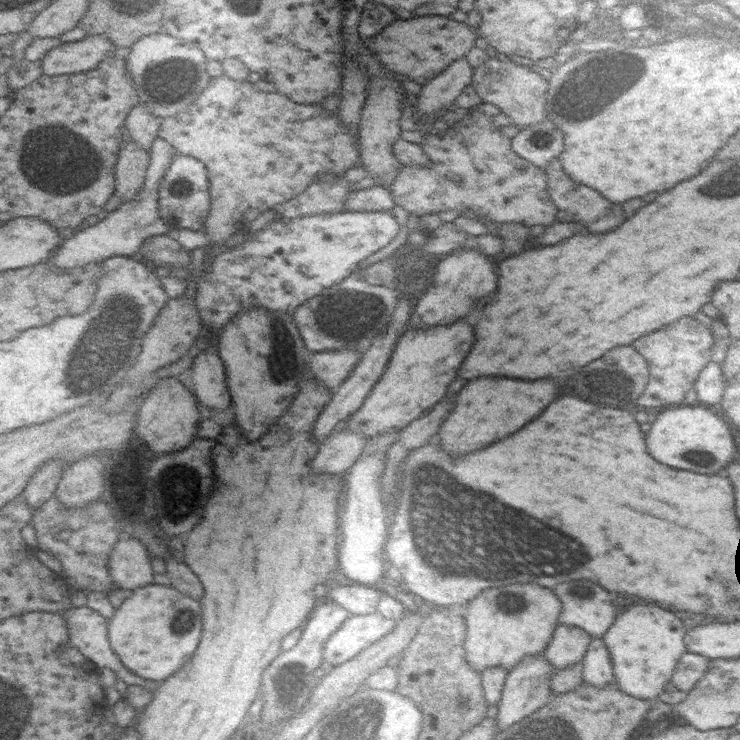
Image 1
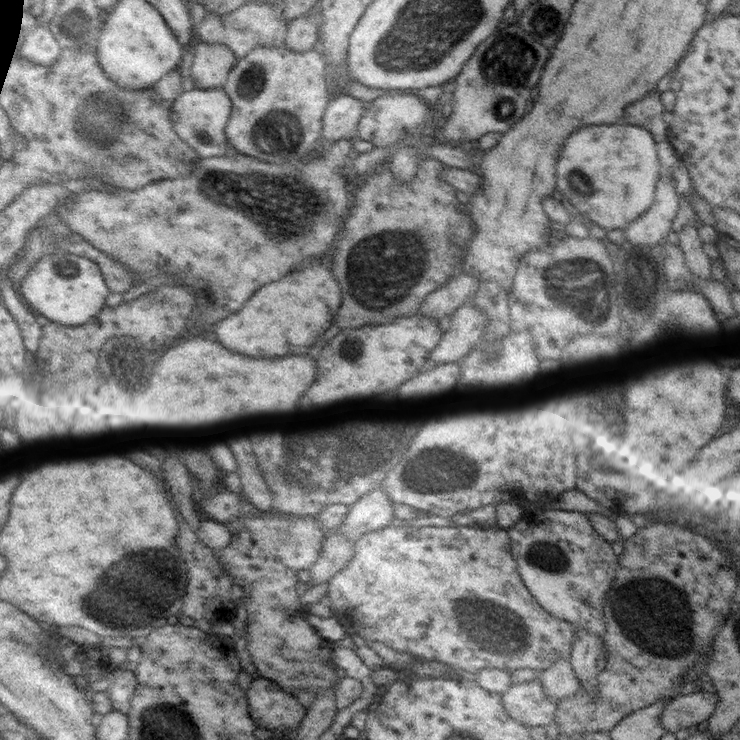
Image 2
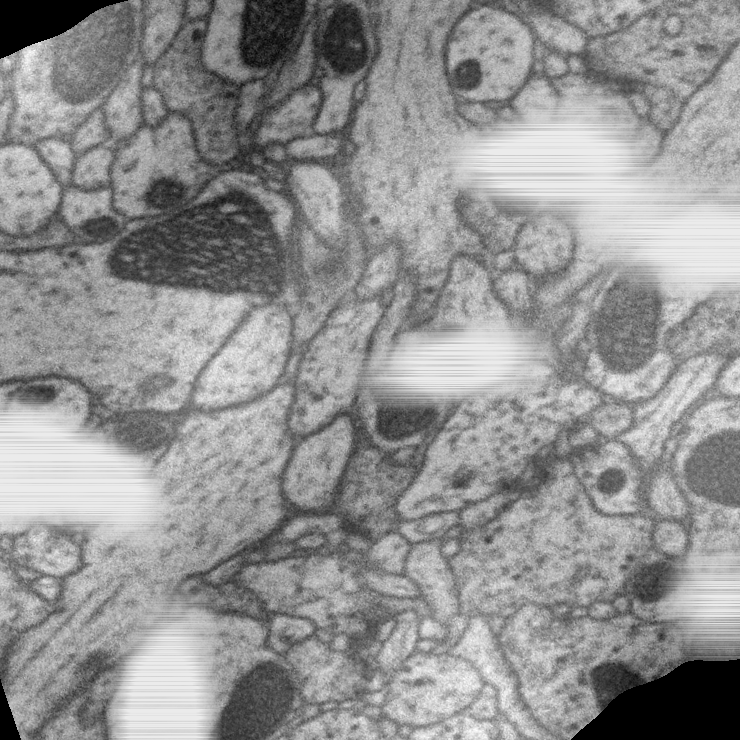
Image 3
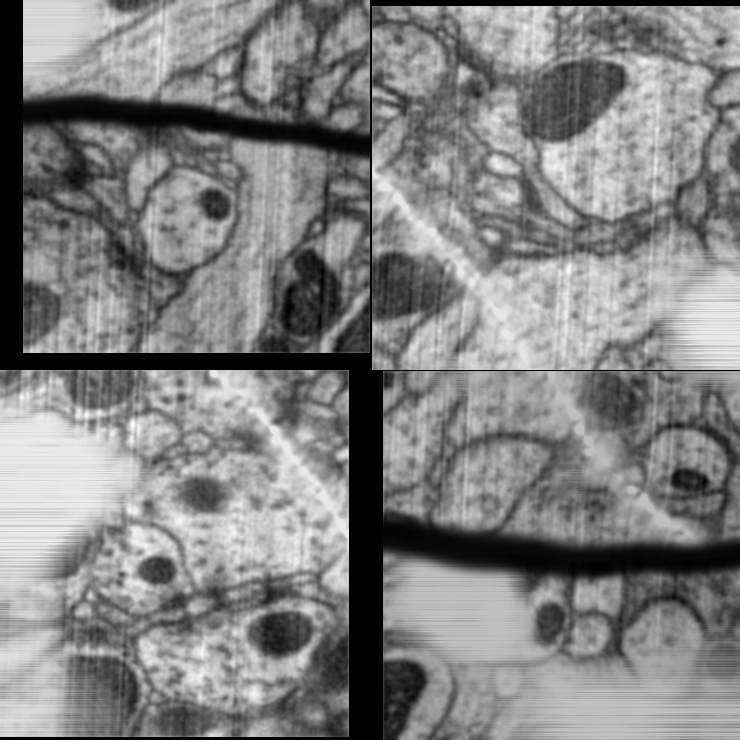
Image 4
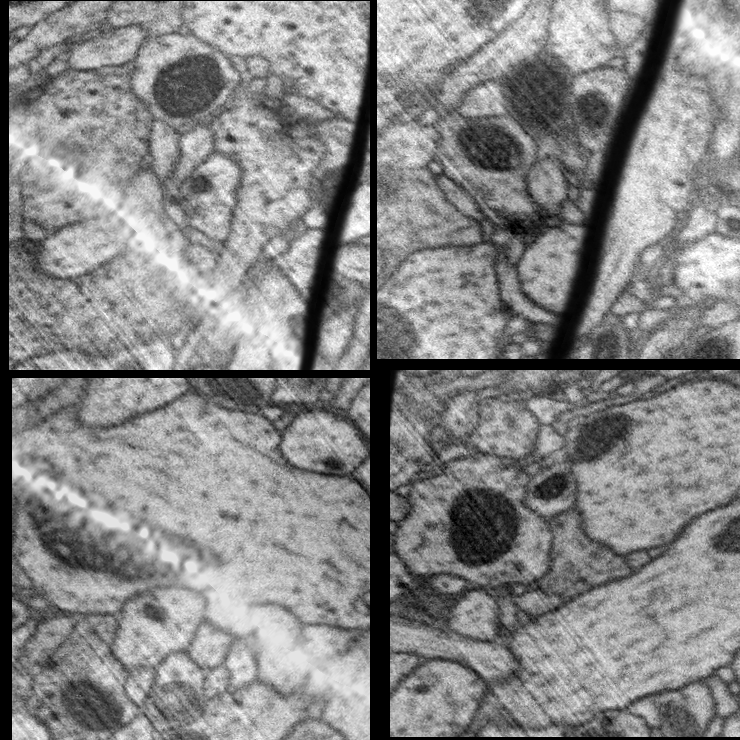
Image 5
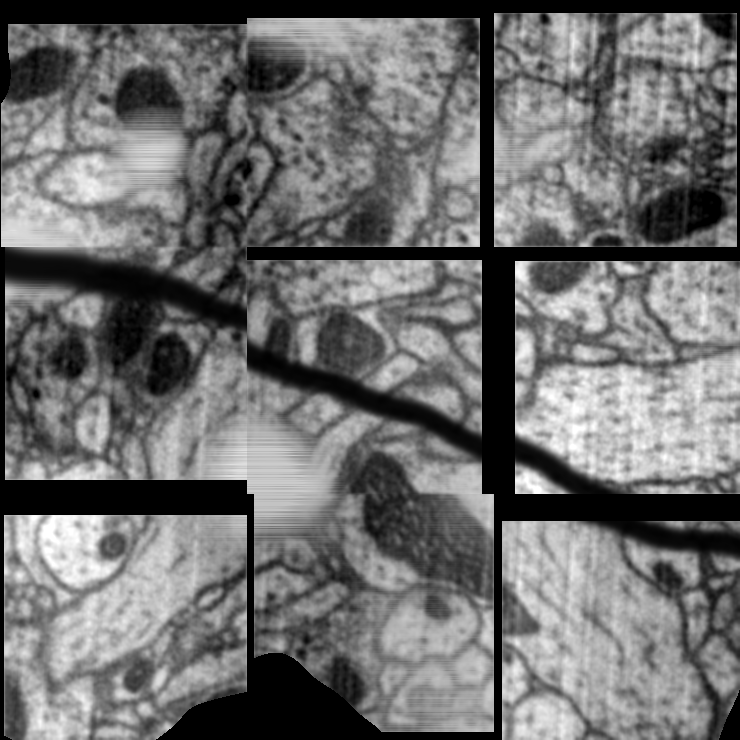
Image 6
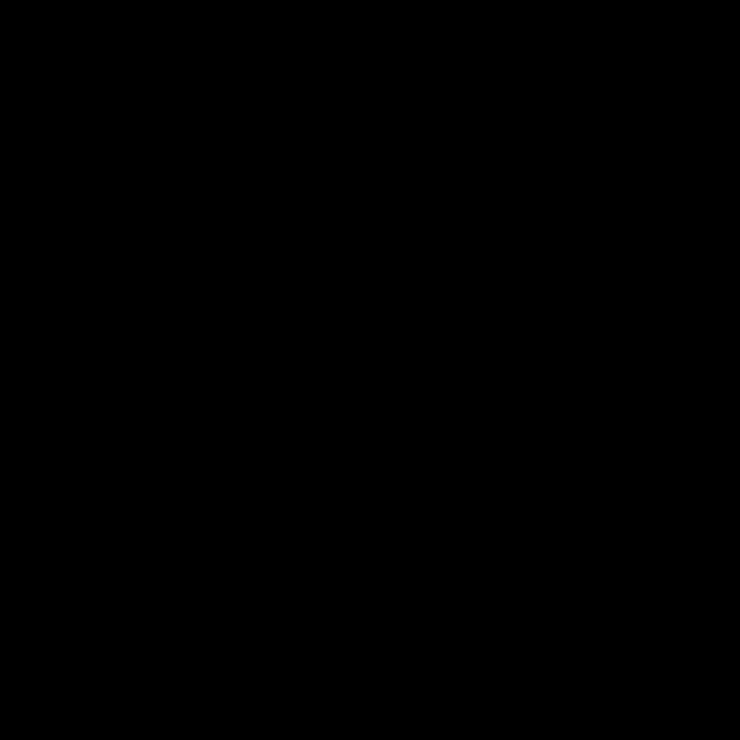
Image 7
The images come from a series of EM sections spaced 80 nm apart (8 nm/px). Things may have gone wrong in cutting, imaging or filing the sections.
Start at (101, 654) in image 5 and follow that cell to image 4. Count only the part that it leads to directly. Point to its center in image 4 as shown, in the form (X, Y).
(473, 708)

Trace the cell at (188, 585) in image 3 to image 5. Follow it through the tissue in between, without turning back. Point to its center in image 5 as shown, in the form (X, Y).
(577, 563)

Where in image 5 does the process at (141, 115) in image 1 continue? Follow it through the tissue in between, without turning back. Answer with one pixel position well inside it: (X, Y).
(164, 143)

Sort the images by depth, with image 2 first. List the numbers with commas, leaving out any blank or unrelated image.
2, 4, 3, 1, 6, 5

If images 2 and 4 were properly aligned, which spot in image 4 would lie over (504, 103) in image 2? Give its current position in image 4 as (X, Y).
(301, 265)

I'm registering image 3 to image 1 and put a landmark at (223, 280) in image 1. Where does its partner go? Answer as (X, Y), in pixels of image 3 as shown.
(538, 407)

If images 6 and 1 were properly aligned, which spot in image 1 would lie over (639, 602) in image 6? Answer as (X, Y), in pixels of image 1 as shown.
(687, 494)

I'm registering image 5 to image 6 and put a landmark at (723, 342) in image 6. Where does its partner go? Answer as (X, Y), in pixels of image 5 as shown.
(661, 541)

